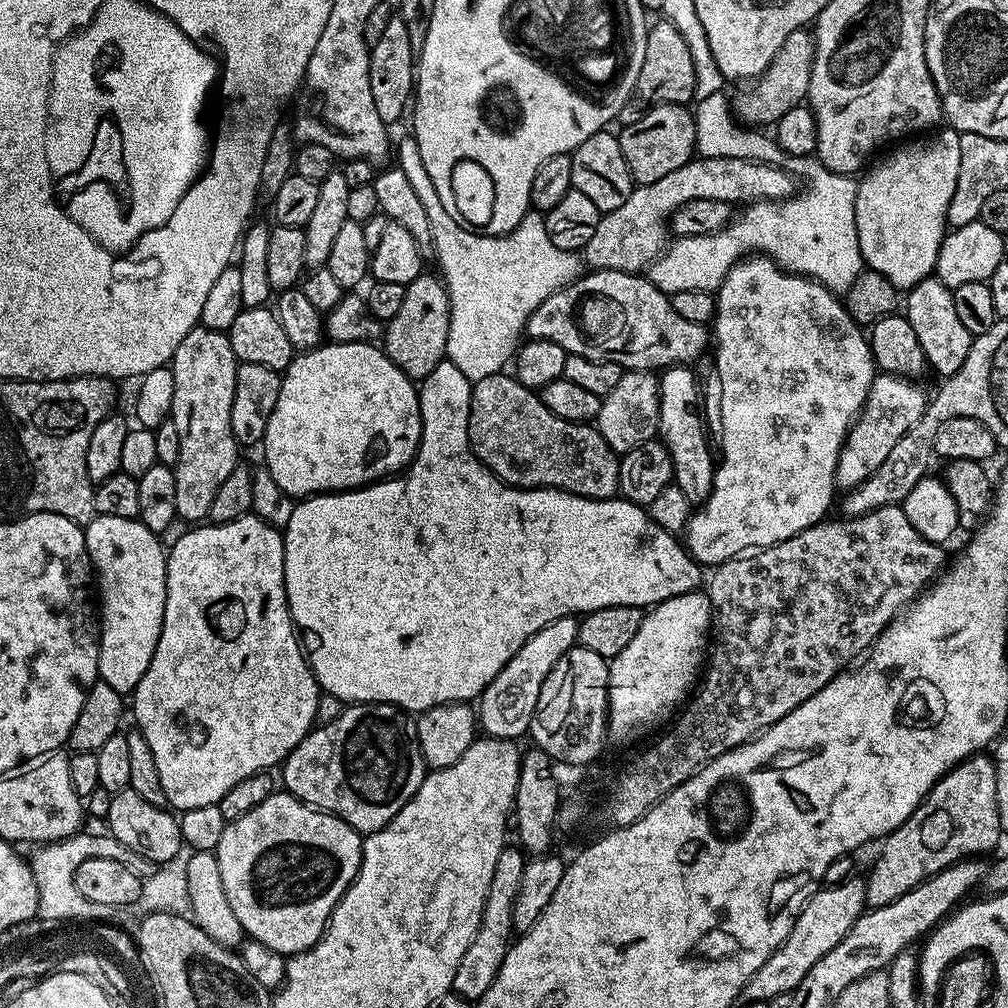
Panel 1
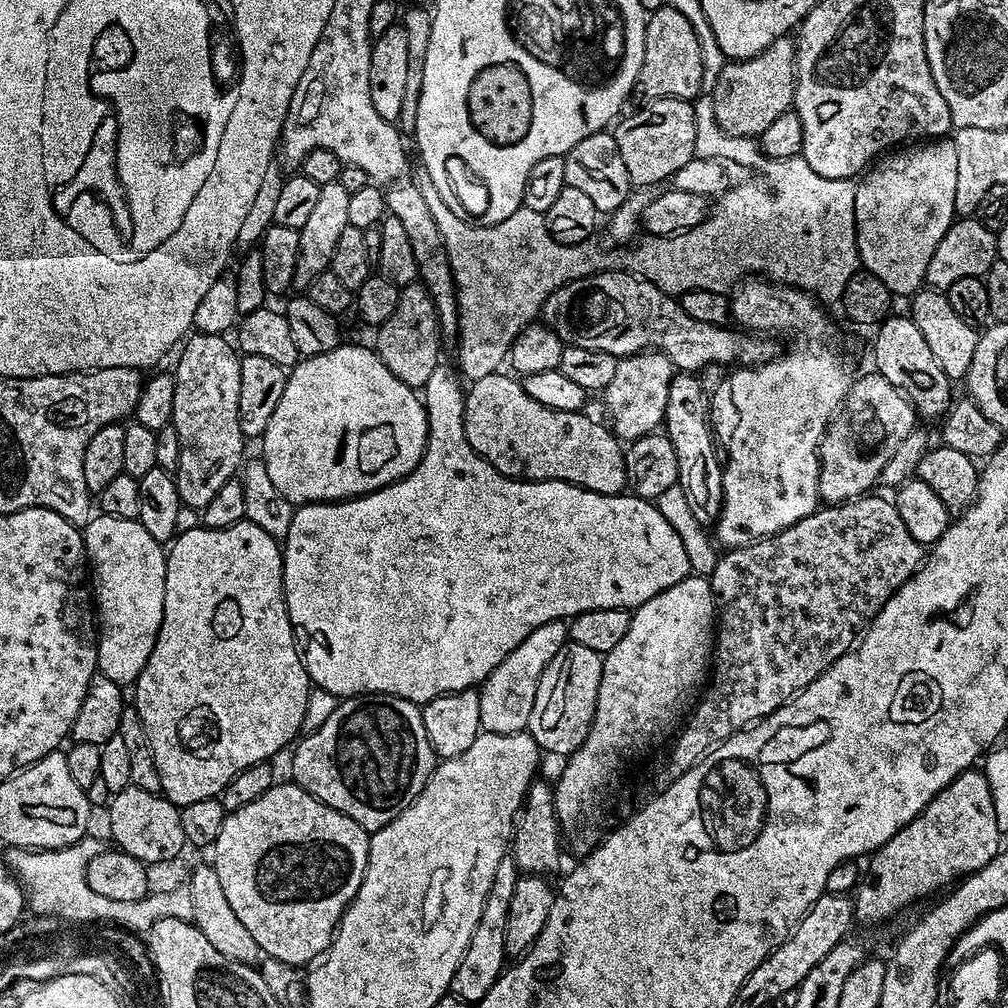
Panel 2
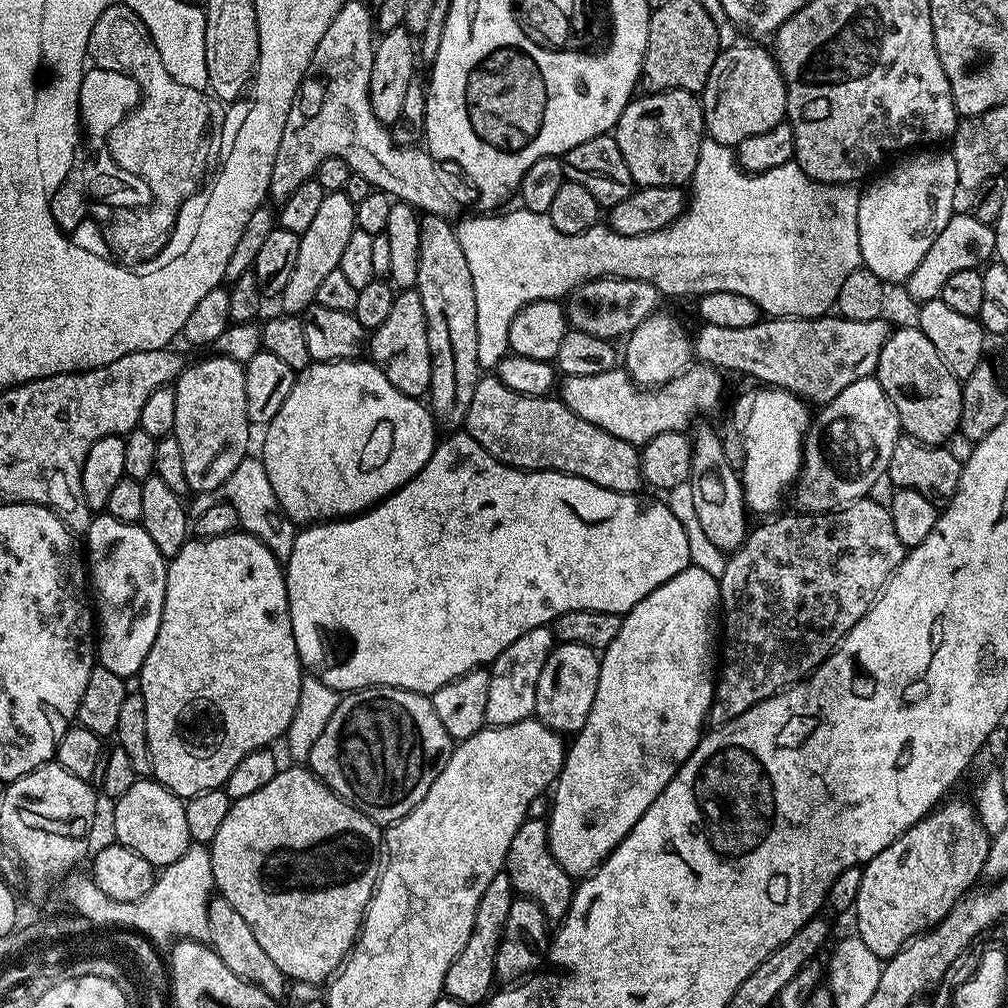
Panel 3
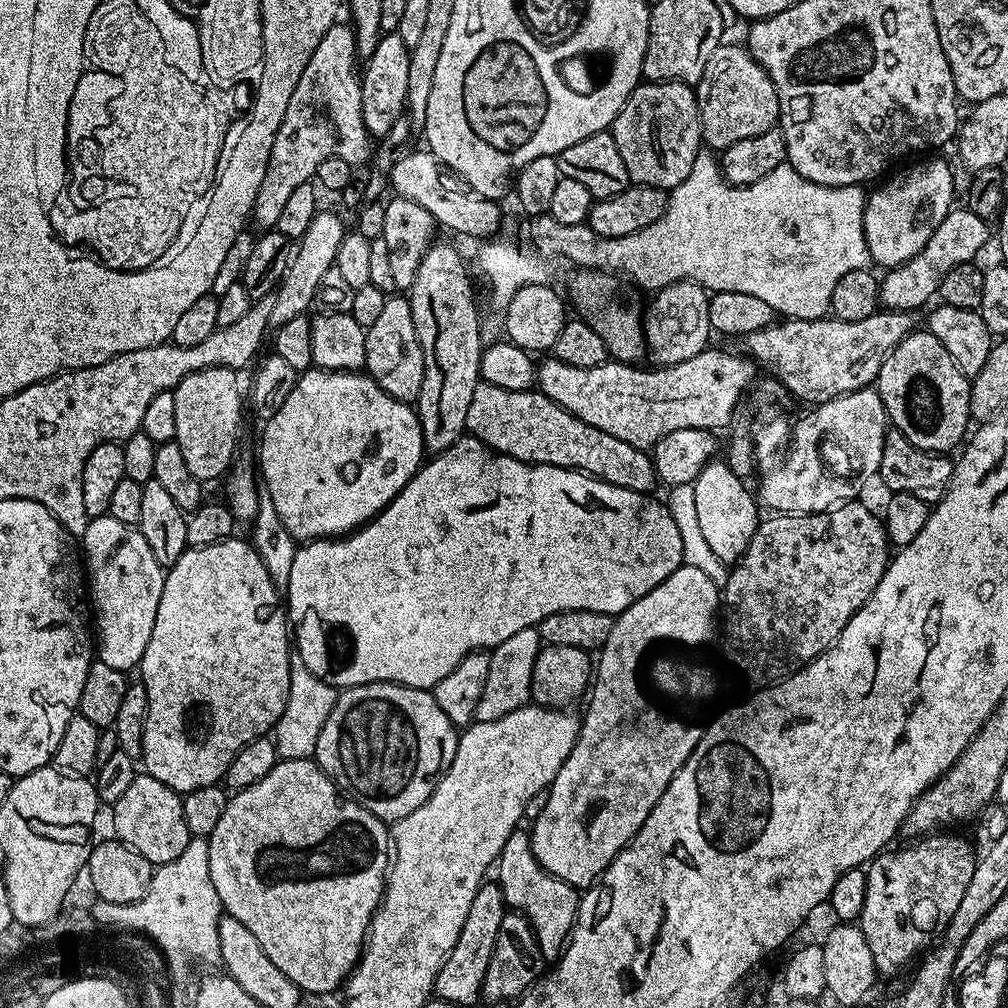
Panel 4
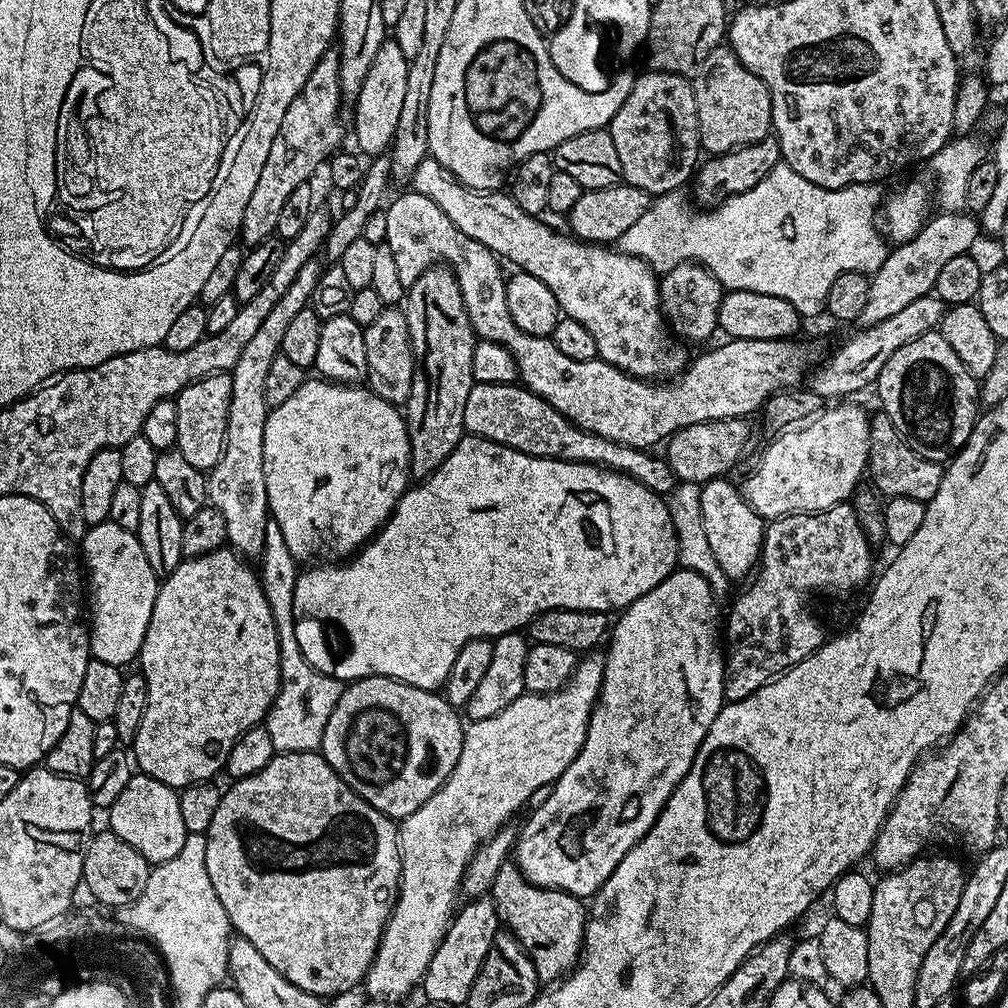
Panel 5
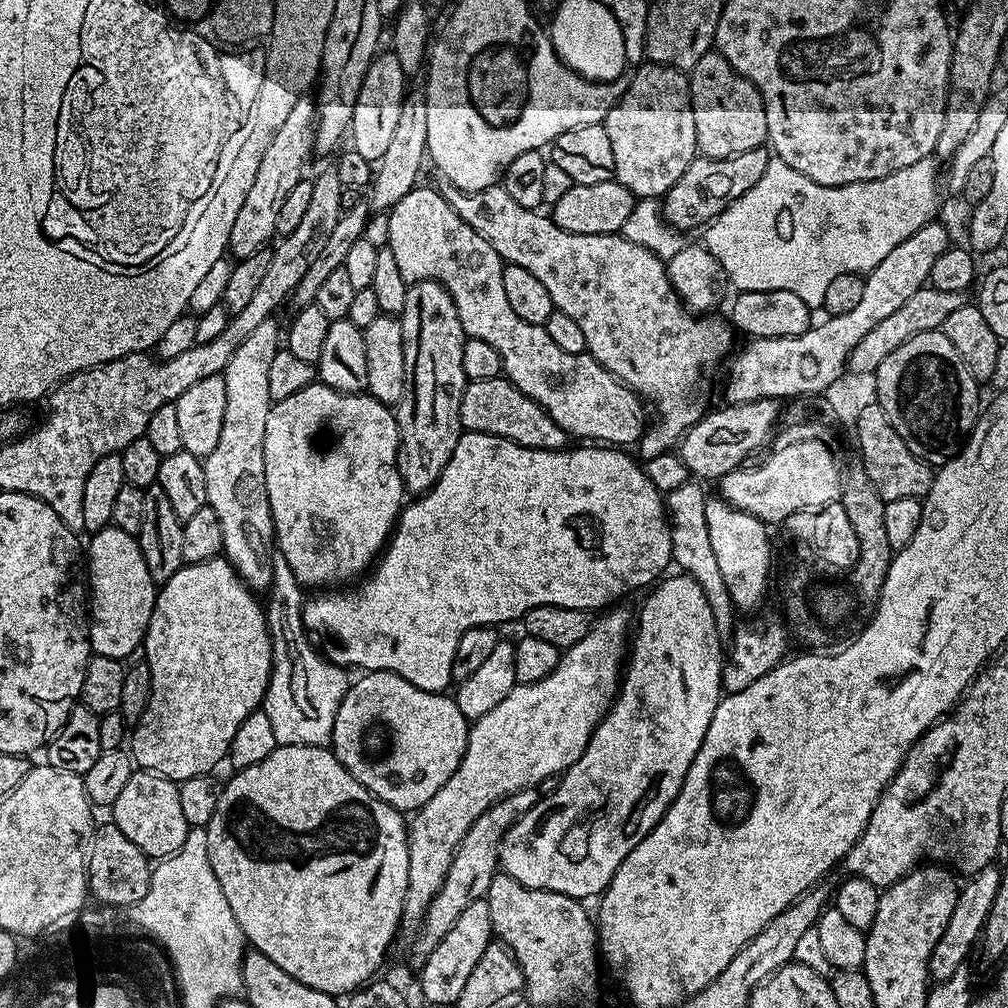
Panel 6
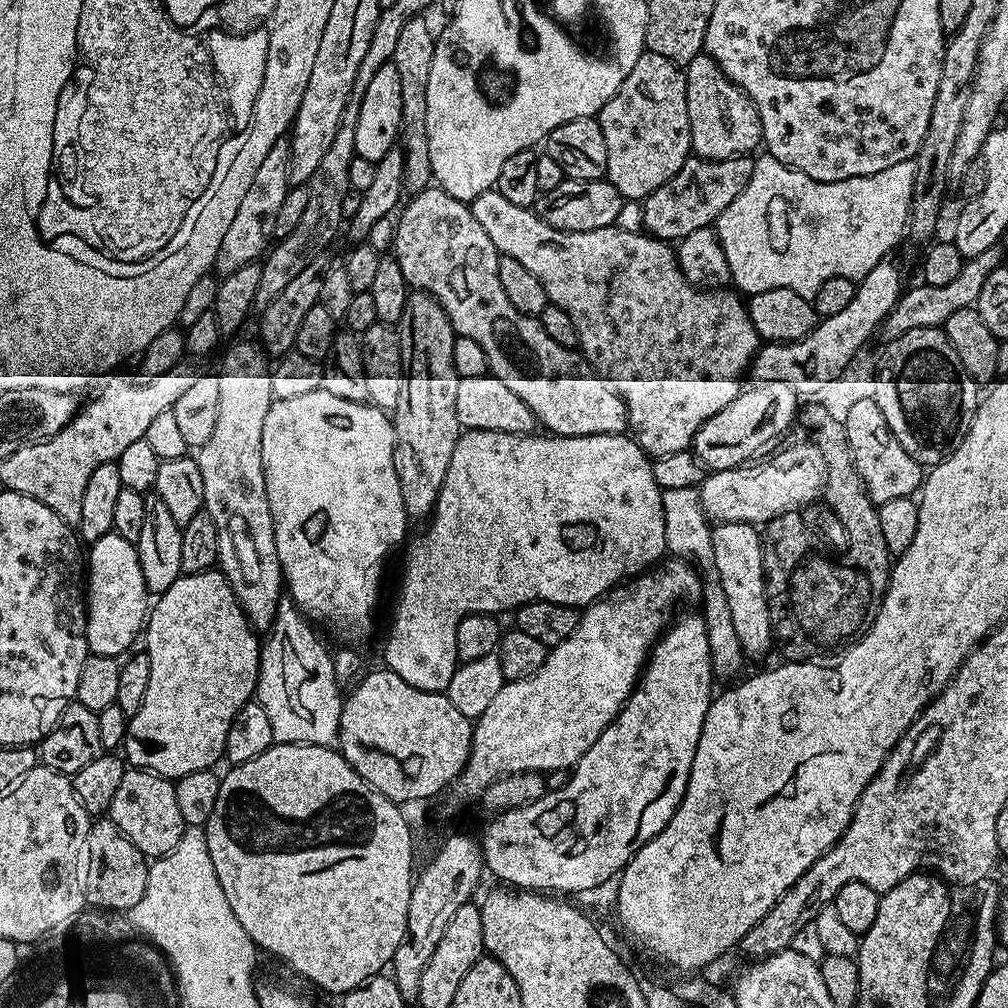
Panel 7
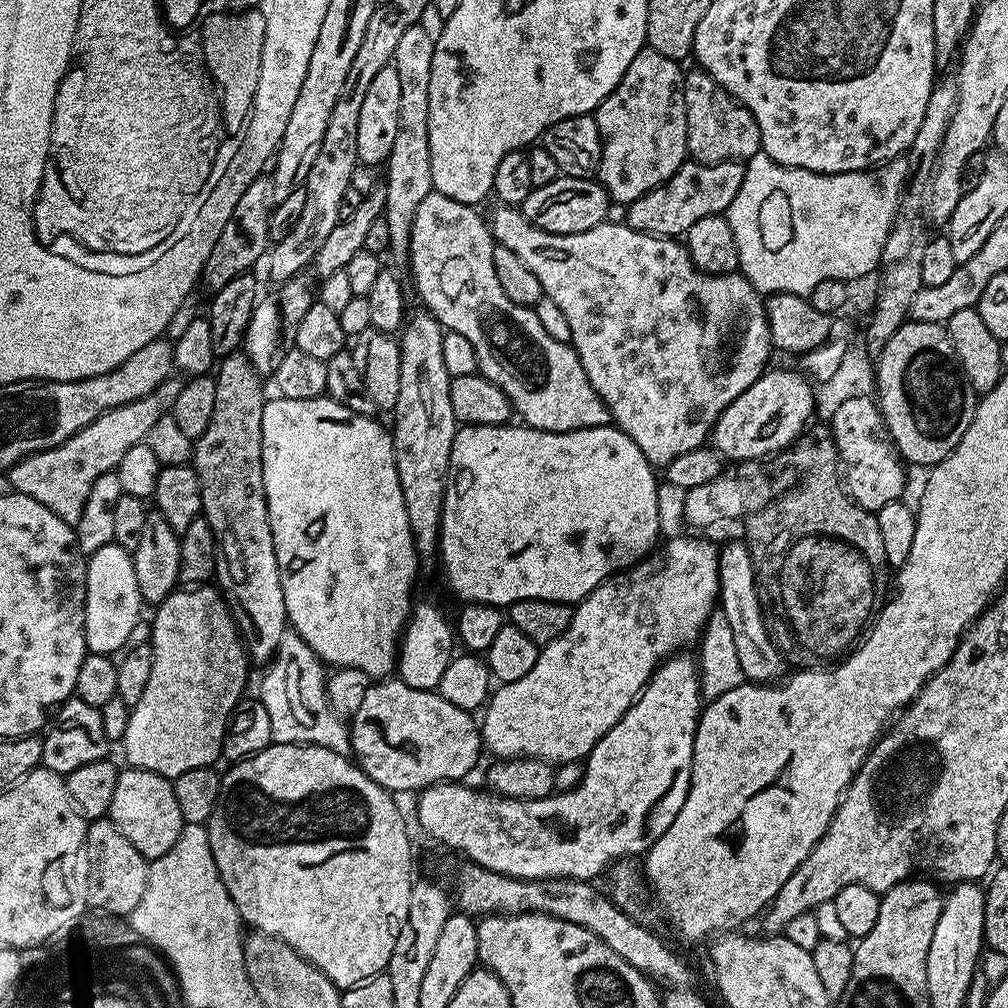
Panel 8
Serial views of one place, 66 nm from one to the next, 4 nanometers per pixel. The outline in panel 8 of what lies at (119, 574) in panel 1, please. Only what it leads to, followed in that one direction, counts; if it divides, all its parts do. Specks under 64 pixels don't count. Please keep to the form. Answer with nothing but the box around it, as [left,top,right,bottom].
[84,542,142,654]

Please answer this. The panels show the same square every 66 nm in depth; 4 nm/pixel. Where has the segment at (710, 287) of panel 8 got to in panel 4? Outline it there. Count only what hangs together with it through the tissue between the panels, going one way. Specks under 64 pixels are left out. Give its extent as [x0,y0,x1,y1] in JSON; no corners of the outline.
[390,150,646,364]

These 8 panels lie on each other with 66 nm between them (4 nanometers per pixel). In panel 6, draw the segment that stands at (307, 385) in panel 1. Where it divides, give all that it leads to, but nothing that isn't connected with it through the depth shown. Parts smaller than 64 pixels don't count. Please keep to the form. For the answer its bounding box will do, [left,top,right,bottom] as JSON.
[264,382,406,590]

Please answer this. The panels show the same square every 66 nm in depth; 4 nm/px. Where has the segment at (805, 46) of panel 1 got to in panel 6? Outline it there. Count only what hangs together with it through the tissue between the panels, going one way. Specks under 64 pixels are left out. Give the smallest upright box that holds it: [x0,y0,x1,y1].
[688,50,768,160]

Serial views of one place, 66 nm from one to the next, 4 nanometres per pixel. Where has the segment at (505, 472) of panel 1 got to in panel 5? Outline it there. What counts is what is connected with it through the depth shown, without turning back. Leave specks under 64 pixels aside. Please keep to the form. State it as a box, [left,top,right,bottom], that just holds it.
[464,383,678,494]

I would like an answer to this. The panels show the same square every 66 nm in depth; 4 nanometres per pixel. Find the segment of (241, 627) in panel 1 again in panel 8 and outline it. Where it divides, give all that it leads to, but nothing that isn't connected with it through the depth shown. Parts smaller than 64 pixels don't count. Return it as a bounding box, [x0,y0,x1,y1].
[124,586,250,778]

